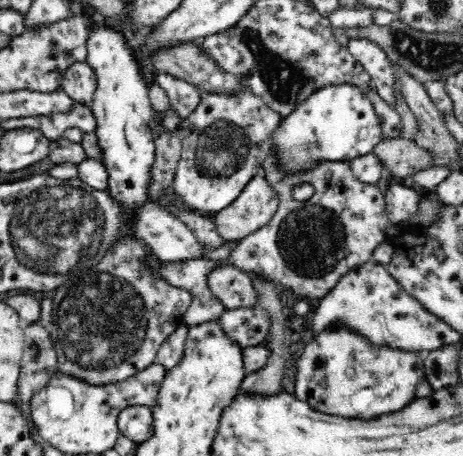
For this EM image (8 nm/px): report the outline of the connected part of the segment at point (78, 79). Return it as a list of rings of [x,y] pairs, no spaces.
[[[87,62],[69,66],[61,77],[60,89],[75,103],[89,105],[97,87],[95,70]]]

